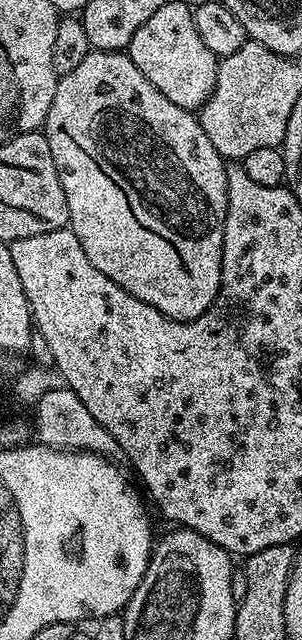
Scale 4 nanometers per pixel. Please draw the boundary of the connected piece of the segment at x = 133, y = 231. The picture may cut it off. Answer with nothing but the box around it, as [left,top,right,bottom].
[42,49,228,321]

